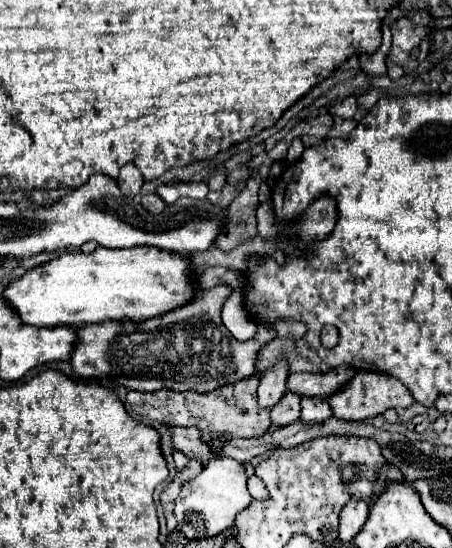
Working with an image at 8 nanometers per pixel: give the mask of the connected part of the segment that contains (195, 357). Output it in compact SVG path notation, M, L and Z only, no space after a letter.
M218 286L204 290L190 306L142 322L142 326L98 322L78 328L78 342L70 358L72 372L84 380L102 380L110 376L116 384L138 392L156 392L162 388L210 392L224 384L250 378L258 372L258 352L276 338L276 330L270 324L258 324L258 332L252 340L238 342L220 320L222 302L228 296L228 286Z

